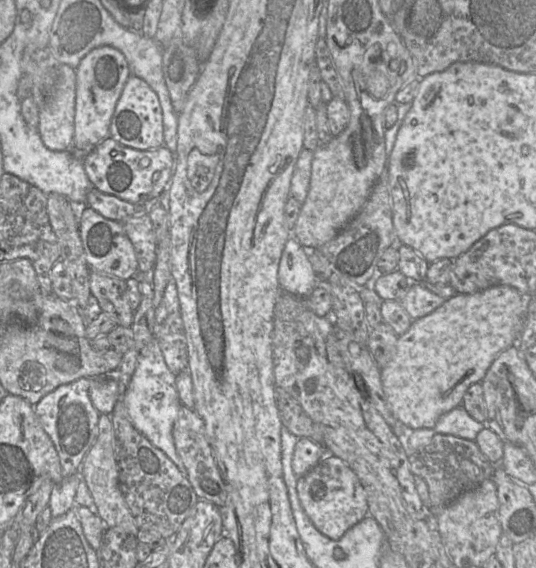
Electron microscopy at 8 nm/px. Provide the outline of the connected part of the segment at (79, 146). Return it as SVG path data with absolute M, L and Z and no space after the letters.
M100 46L82 58L75 73L74 137L71 149L76 156L84 158L85 153L110 136L111 118L131 72L126 58L119 50L110 46Z

